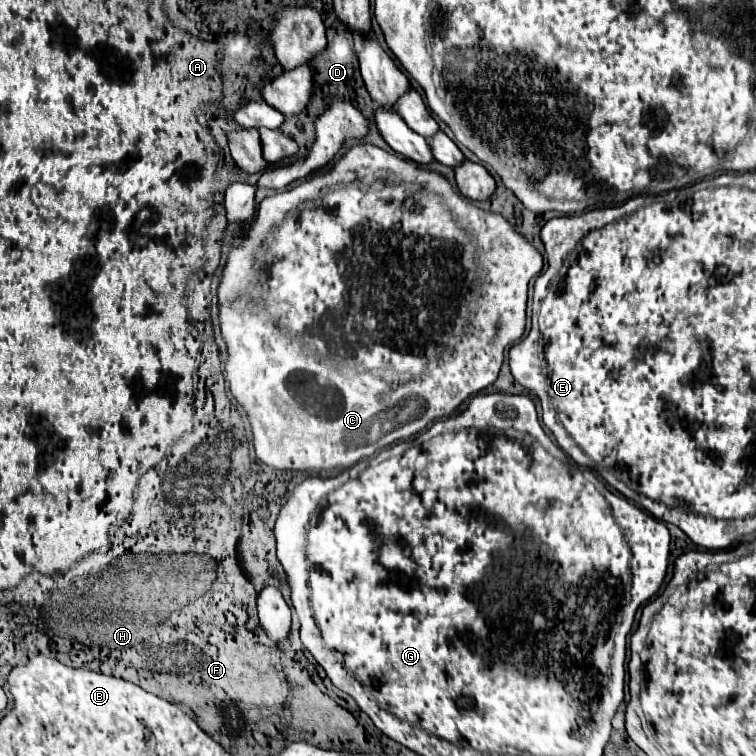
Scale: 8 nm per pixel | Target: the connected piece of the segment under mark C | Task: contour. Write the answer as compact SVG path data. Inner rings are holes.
M358 143L358 145L350 147L350 149L348 149L348 151L346 151L340 159L338 159L338 163L336 163L336 165L332 165L330 169L322 171L320 175L316 175L316 177L308 179L306 183L300 183L300 185L298 185L298 187L294 187L292 191L279 192L276 195L266 197L260 203L256 217L254 217L254 219L252 219L249 223L245 224L245 229L246 235L244 235L244 237L235 238L232 245L230 245L227 263L222 271L220 285L217 289L220 329L222 329L222 337L224 337L224 341L226 341L226 347L228 347L226 379L228 379L228 383L230 383L230 393L232 393L232 397L236 399L236 403L238 403L238 405L246 411L246 415L248 415L250 429L252 429L252 437L254 437L256 457L258 457L264 465L270 465L270 467L276 467L276 469L295 470L300 472L342 471L342 469L348 469L348 467L352 467L354 463L358 463L360 459L374 455L378 449L384 449L384 447L388 447L388 445L390 445L390 443L394 443L394 441L408 439L408 437L412 437L418 433L418 431L426 429L426 427L428 427L428 423L432 423L434 419L450 417L450 415L452 415L452 413L454 413L454 411L456 411L456 409L458 409L458 407L460 407L466 399L474 397L476 393L480 393L482 389L486 389L488 385L492 385L492 383L498 379L498 371L500 371L500 365L502 365L502 361L504 361L504 349L506 349L506 345L508 345L508 343L514 343L514 341L516 341L516 339L520 339L520 337L522 337L522 333L524 333L524 325L526 325L526 293L528 293L528 283L530 283L530 279L532 279L532 277L536 277L536 275L542 271L542 265L544 265L544 259L542 259L540 251L538 251L538 249L536 249L536 247L534 247L534 245L532 245L526 237L522 237L522 235L520 235L520 233L518 233L518 231L516 231L516 229L508 223L508 219L506 219L506 217L502 217L500 213L484 211L484 209L480 209L480 207L472 205L472 201L470 201L470 199L466 199L466 197L462 197L458 190L452 187L450 182L444 176L438 175L438 173L434 173L434 171L428 171L426 166L418 164L412 160L407 160L402 156L400 157L400 155L399 157L398 155L390 155L390 153L386 153L386 151L378 149L378 147L370 145L370 143ZM372 177L388 177L390 181L380 179L380 181L374 181L374 183L362 183L362 181L372 181ZM330 185L338 185L338 187L328 189L328 191L326 191L324 195L320 195L318 199L312 199L312 197L316 197L320 191L324 191L324 189L326 189L326 187L330 187ZM326 321L332 321L332 323L330 323L330 327L340 327L340 325L342 325L342 329L354 329L354 349L352 349L352 351L348 353L348 357L346 357L346 359L342 359L340 363L338 363L338 361L332 361L332 359L316 357L314 353L310 353L310 351L306 349L306 347L310 347L310 349L312 349L312 351L316 351L318 355L326 355L326 357L330 357L330 355L328 355L328 353L330 353L328 343L326 343L326 339L324 339L324 337L322 337L322 333L320 333L320 329L326 329Z

